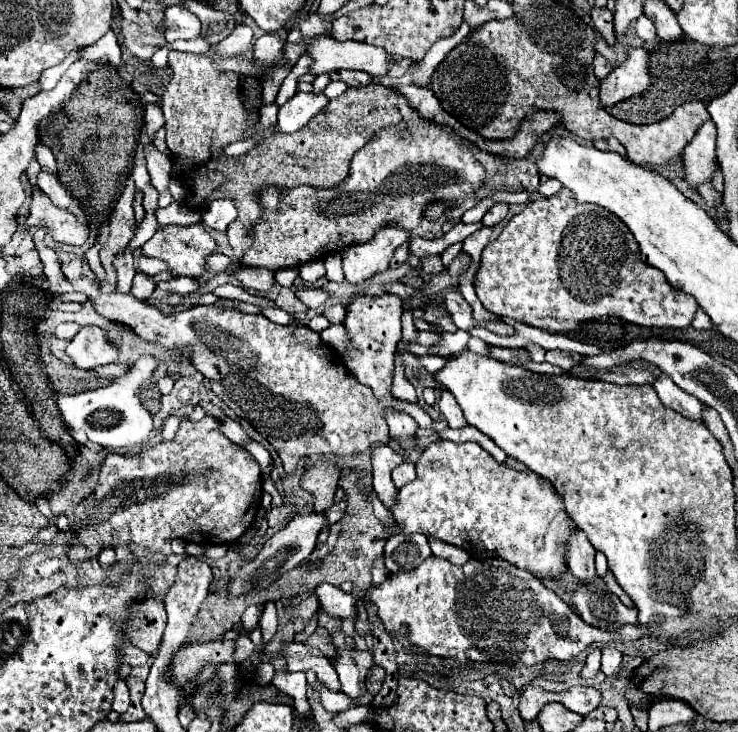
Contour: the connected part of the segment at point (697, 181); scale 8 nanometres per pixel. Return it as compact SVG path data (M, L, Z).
M708 119L698 131L696 137L688 143L688 149L684 149L684 163L686 163L686 181L692 187L692 191L698 191L698 187L706 181L714 179L714 173L720 171L720 165L716 161L716 125Z

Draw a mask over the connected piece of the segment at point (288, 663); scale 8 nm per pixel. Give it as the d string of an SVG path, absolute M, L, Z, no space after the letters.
M286 641L282 643L282 649L278 651L278 657L284 659L286 671L314 671L318 679L330 689L330 691L340 691L340 679L336 677L336 669L324 657L316 647L306 645L306 643L296 643L296 641Z

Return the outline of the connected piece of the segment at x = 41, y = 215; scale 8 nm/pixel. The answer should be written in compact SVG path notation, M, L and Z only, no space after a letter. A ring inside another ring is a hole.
M32 185L32 205L30 217L26 219L26 227L46 227L54 241L62 241L68 245L84 245L90 231L88 225L78 223L78 219L68 211L56 207L48 195L40 187Z

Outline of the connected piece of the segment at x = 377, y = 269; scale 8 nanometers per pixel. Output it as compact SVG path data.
M392 225L392 227L380 229L370 243L352 245L342 255L346 281L362 283L378 273L384 273L390 267L394 249L400 247L404 241L408 241L408 237L410 233Z

